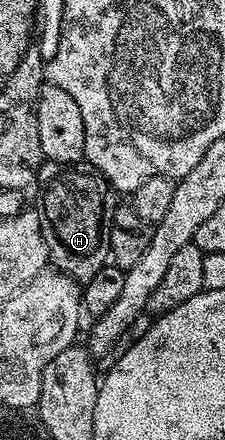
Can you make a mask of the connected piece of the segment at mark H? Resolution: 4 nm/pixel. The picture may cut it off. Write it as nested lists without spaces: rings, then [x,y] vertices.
[[[47,161],[40,164],[35,186],[40,187],[38,210],[44,225],[49,264],[81,285],[88,283],[110,259],[108,228],[114,214],[112,186],[104,175],[87,165]]]

